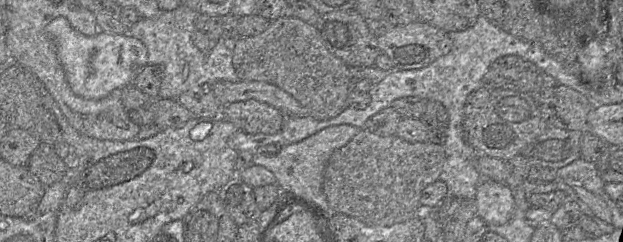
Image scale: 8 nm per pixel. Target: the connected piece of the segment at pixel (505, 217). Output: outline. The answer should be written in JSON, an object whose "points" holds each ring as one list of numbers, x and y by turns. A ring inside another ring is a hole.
{"points":[[482,179,479,183,475,194,475,203,477,216,488,226,507,223,515,208,511,188,506,184,489,179]]}

